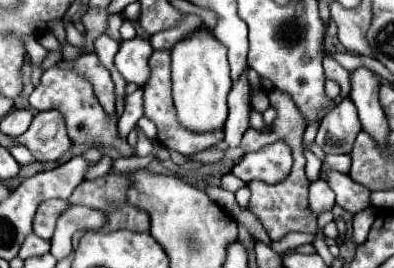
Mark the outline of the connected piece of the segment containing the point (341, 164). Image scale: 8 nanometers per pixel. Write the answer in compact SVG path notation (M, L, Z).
M327 155L321 167L321 179L327 177L329 171L339 171L339 173L349 173L351 167L351 157L349 155Z

